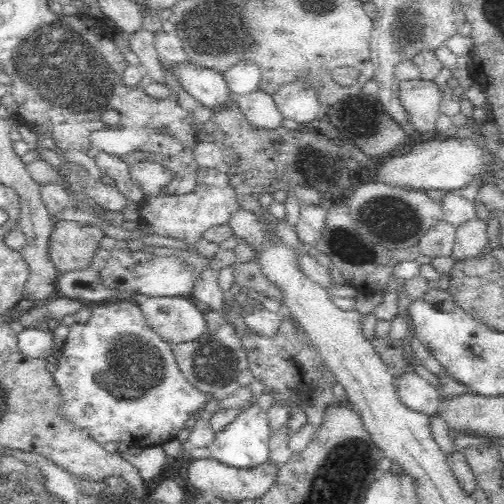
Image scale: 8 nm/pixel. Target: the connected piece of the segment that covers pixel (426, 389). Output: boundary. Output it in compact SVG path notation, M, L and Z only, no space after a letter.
M408 370L402 376L395 377L393 383L400 402L416 412L430 416L442 399L436 388L414 371Z

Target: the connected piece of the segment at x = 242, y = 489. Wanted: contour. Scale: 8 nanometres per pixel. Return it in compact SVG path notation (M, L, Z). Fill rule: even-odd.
M199 458L192 460L188 464L188 472L186 472L186 480L189 488L198 490L203 496L207 498L218 498L225 501L243 501L251 498L258 498L262 496L275 481L278 474L276 465L266 462L257 468L242 469L227 466L213 459Z

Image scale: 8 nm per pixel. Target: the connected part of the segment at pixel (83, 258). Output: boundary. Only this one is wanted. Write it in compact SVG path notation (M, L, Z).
M56 220L48 238L48 261L59 273L86 268L104 236L96 226Z

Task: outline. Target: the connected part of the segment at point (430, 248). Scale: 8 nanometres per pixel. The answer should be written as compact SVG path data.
M446 220L432 226L418 245L420 253L431 259L438 257L450 257L456 243L457 228Z

